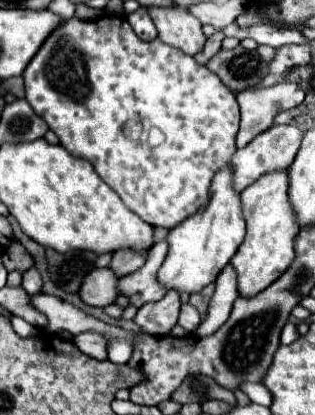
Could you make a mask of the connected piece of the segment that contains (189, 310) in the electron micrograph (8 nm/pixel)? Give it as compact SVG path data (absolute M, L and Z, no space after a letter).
M183 304L181 306L181 314L179 314L179 326L185 328L189 334L193 334L199 324L201 324L199 312L191 304Z

